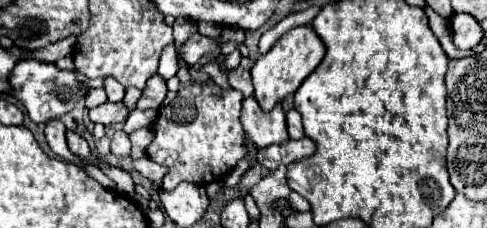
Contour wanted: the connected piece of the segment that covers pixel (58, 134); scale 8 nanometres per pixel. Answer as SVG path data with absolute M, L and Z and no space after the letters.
M58 119L50 121L50 123L46 125L46 129L44 129L44 135L46 135L46 141L48 141L50 149L52 149L58 157L64 157L64 159L70 159L70 161L74 159L74 155L70 153L68 145L66 145L66 127L64 127L62 121L58 121Z

